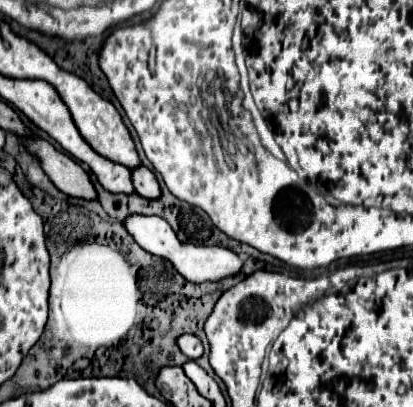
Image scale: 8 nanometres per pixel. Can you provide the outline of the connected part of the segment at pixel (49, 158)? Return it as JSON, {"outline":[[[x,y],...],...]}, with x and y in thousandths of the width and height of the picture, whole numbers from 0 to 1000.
{"outline":[[[82,339],[82,354],[68,354],[63,364],[102,393],[107,423],[145,472],[174,486],[237,491],[218,432],[165,378],[140,373],[121,349],[102,339]]]}

